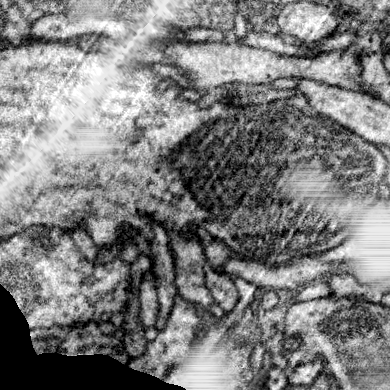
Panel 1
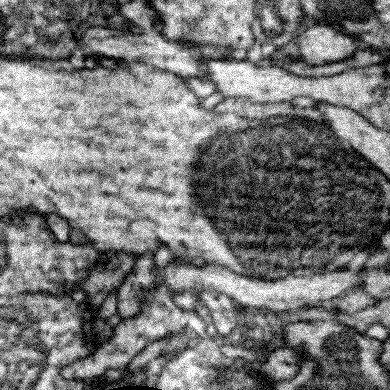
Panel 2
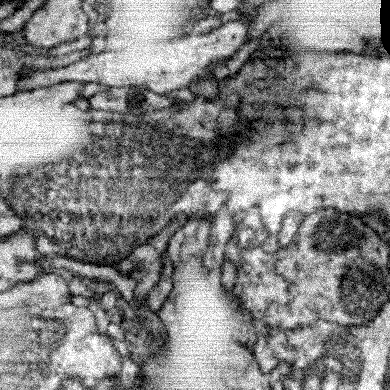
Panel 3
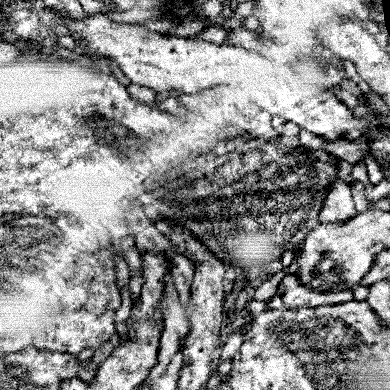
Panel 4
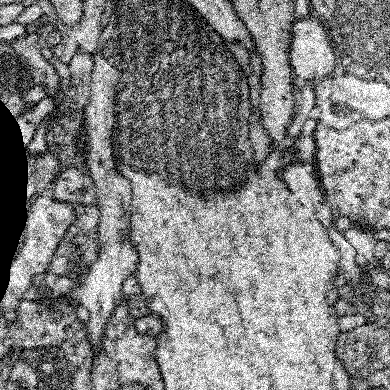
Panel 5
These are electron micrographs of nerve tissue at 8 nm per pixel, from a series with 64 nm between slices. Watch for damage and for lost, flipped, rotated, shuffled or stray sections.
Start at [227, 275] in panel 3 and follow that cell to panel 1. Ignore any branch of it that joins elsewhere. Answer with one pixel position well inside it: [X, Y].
[148, 307]

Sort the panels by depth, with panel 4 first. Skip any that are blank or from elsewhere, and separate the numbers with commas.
4, 3, 1, 2, 5

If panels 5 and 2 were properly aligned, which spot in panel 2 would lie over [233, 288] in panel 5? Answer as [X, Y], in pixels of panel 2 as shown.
[115, 166]

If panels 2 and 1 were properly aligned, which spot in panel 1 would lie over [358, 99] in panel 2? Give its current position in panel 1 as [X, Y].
[348, 74]

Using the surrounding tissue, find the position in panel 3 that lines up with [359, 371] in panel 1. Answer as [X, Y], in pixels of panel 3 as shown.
[21, 380]

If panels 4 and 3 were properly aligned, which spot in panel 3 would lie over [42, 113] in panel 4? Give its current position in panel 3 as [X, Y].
[310, 103]

